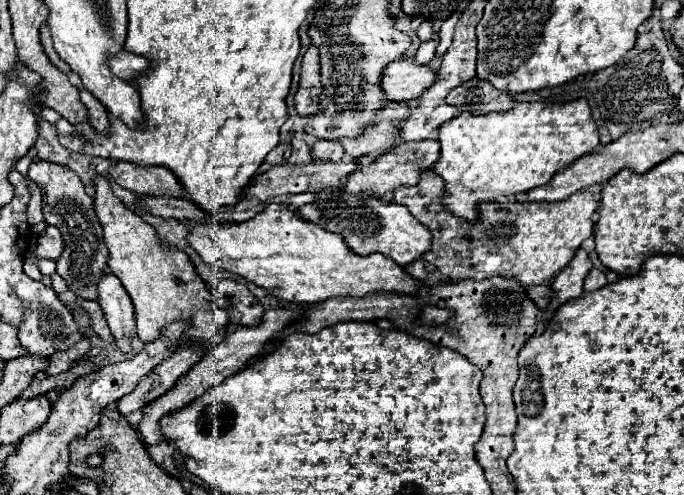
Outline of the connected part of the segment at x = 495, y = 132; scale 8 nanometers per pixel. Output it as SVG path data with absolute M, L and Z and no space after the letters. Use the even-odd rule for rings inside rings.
M584 99L570 101L564 105L550 103L516 103L512 111L506 113L488 113L488 115L468 115L460 113L452 121L440 127L440 159L432 171L444 179L444 197L442 205L456 217L466 219L468 223L478 221L478 205L482 201L492 203L498 197L512 197L526 193L534 187L546 185L558 171L566 169L580 159L582 155L594 153L600 149L600 139L596 125L590 117L590 107Z

